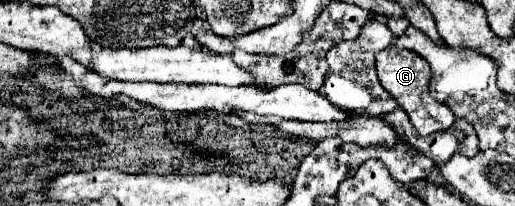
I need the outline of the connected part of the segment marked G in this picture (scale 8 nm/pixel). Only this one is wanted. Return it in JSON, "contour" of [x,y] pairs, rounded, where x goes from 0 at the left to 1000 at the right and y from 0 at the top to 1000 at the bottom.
{"contour":[[[759,214],[755,233],[732,252],[728,272],[728,340],[736,369],[740,417],[771,485],[771,505],[790,544],[798,602],[806,612],[806,631],[817,660],[833,660],[841,641],[860,641],[872,631],[883,592],[880,544],[872,534],[872,515],[849,495],[837,456],[833,456],[833,398],[837,398],[837,330],[833,301],[825,282],[817,282],[810,252],[802,243],[775,243],[767,214]]]}

